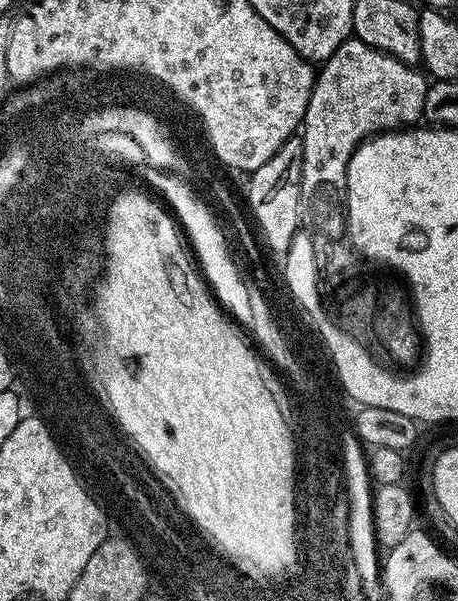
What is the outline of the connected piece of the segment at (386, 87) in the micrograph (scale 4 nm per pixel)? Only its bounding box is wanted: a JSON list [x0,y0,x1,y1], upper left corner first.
[301,37,428,191]

